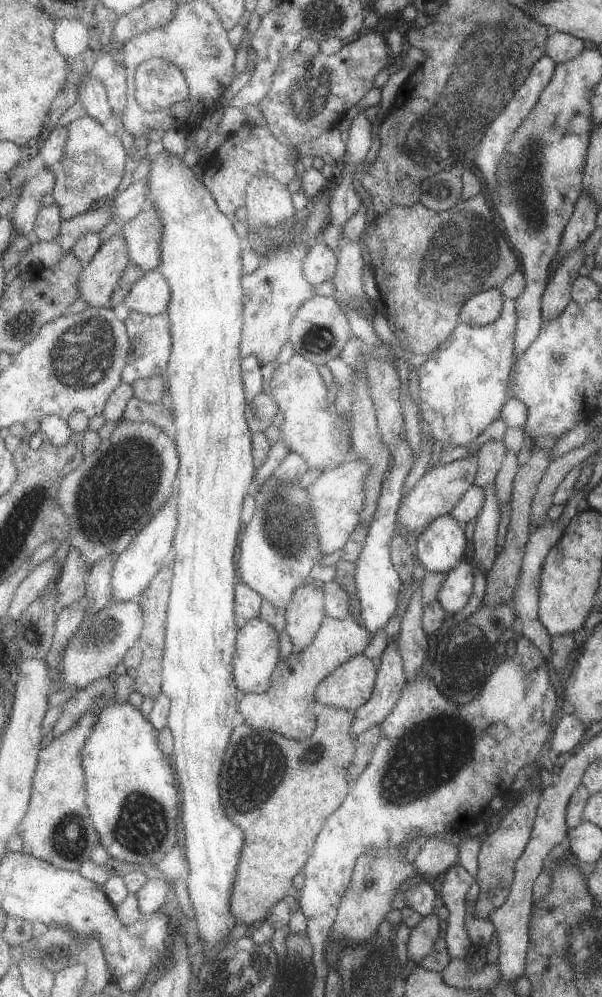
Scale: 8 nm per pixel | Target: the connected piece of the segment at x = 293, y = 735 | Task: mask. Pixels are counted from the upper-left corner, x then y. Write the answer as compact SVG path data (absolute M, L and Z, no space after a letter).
M351 614L345 618L325 618L317 630L317 636L313 638L313 644L305 648L301 654L289 654L287 658L281 658L273 672L269 688L263 694L245 694L237 704L237 712L243 718L243 724L257 730L269 730L275 734L281 734L289 740L305 740L311 736L315 728L315 718L323 706L319 706L313 698L313 692L317 684L329 676L337 666L351 660L353 656L359 656L365 652L367 644L371 640L371 634L359 626Z

